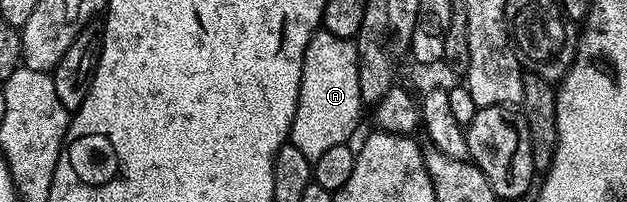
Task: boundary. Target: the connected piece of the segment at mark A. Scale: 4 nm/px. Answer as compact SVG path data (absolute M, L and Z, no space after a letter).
M319 29L310 40L302 64L302 84L298 92L298 108L294 112L290 145L314 163L318 156L335 146L343 146L360 122L360 85L358 84L358 52L353 39L334 36Z

